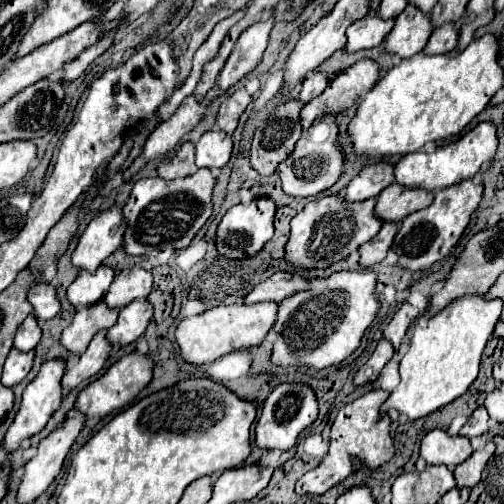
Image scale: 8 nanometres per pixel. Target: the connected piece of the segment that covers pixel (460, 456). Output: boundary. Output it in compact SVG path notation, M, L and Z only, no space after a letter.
M431 430L421 440L421 458L427 464L445 464L451 470L471 456L465 436L449 436L445 430Z

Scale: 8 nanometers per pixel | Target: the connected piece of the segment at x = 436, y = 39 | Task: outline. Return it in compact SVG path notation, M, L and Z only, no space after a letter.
M447 22L433 30L423 52L425 54L447 54L457 48L457 38L459 38L459 32L455 28L455 22Z

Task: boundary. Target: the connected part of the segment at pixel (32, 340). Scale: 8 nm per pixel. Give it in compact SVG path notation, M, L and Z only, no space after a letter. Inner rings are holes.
M35 314L27 316L25 322L23 322L23 326L19 326L19 330L17 330L15 348L17 348L17 350L23 350L23 352L33 350L33 348L39 344L41 334L43 334L43 332L41 332L41 324L39 324L39 320L35 318Z

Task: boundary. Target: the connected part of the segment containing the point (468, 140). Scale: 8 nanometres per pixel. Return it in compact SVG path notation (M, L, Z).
M481 122L455 142L447 142L431 154L413 152L395 164L395 182L403 186L423 186L427 190L443 190L465 178L473 178L485 160L493 160L497 150L497 128L491 122Z

